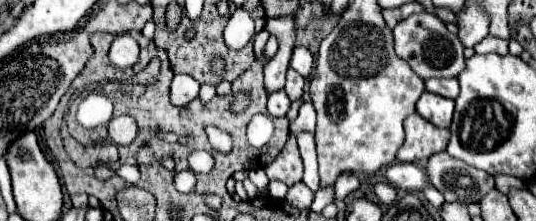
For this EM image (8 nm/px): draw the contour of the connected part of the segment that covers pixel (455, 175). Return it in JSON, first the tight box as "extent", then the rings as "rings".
{"extent":[426,152,494,202],"rings":[[[448,152],[432,154],[426,170],[432,186],[444,194],[446,202],[480,202],[480,198],[494,190],[494,178],[490,174],[452,158]]]}

